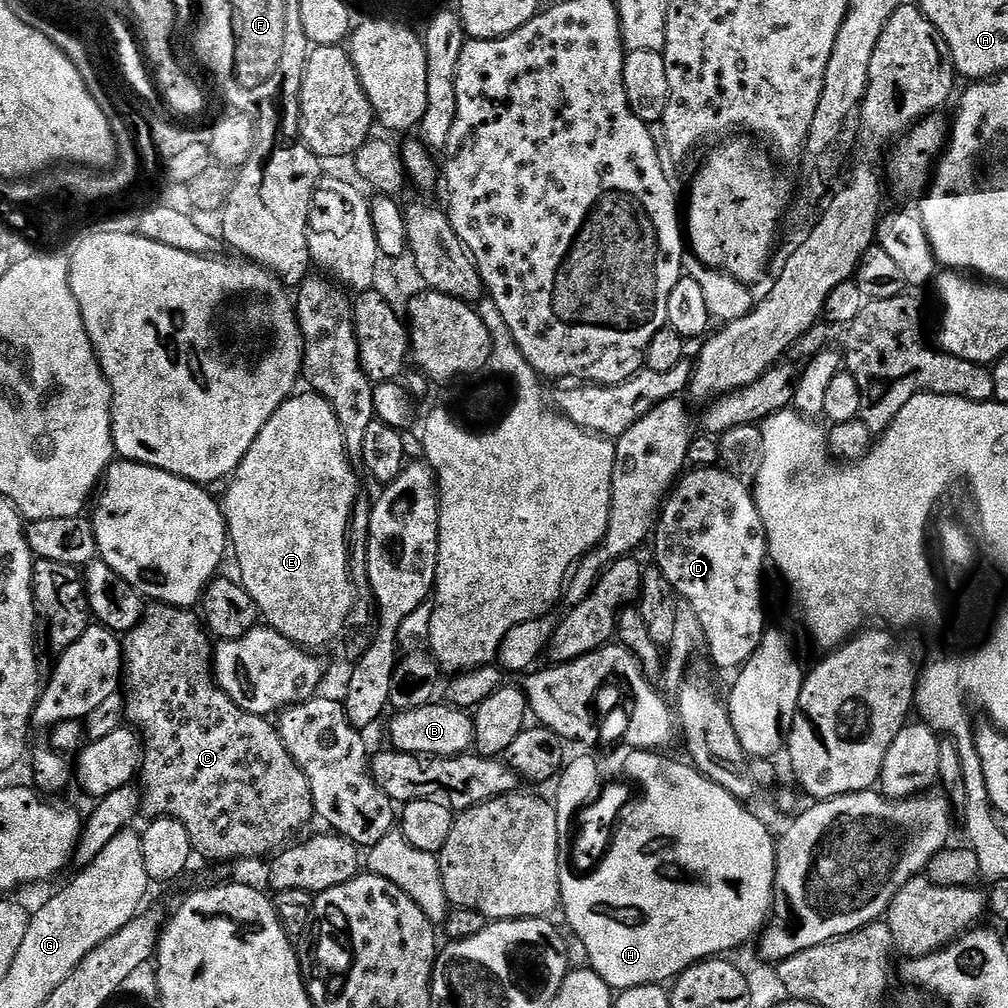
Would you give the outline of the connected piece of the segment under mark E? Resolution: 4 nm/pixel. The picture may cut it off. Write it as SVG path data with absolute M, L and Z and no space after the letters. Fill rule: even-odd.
M313 390L289 396L278 411L262 426L258 438L250 446L250 450L242 458L242 462L234 475L227 481L228 493L222 496L224 509L224 523L228 525L228 538L231 551L236 551L236 564L240 567L238 579L243 584L250 598L260 607L263 623L273 628L278 634L290 638L290 642L299 644L305 650L320 650L323 644L328 644L344 627L348 628L352 619L354 595L351 584L351 574L348 571L348 524L351 522L352 508L361 495L360 484L356 481L356 472L352 469L354 460L348 456L347 448L343 442L342 430L339 429L338 418L332 409L331 402Z

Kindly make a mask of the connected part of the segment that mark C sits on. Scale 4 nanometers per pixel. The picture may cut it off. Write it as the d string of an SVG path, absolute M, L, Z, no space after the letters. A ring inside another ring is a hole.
M159 602L153 603L150 607L143 613L143 616L138 621L136 628L130 629L128 633L123 637L122 643L124 645L124 671L123 675L126 677L126 688L128 684L128 692L126 691L126 720L129 725L135 726L138 729L139 735L142 737L142 759L140 761L140 771L138 773L138 784L142 789L142 808L146 813L149 812L149 817L159 818L161 816L169 816L171 820L177 820L182 822L182 826L186 826L186 834L190 834L190 842L192 843L193 853L197 857L205 856L208 860L252 860L255 856L265 856L265 858L271 857L273 853L277 850L283 849L285 845L293 839L291 838L295 832L300 832L308 823L313 822L314 813L312 806L310 783L307 782L306 774L300 769L291 757L290 752L287 750L286 746L283 744L283 740L280 737L277 725L273 723L271 719L265 718L263 716L255 716L250 714L246 710L242 710L237 704L232 701L231 698L227 696L226 693L221 690L219 686L216 685L216 678L212 670L212 658L214 655L214 644L210 639L210 633L202 623L201 617L199 615L195 616L195 611L186 608L175 608L172 604L161 604Z

